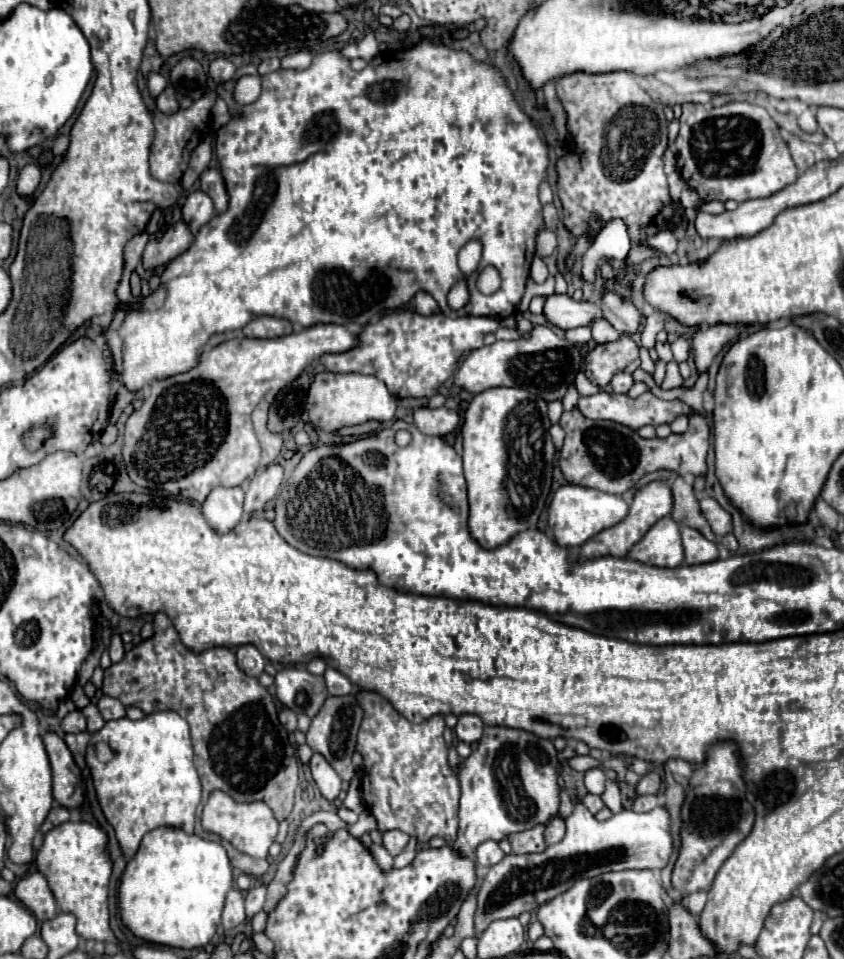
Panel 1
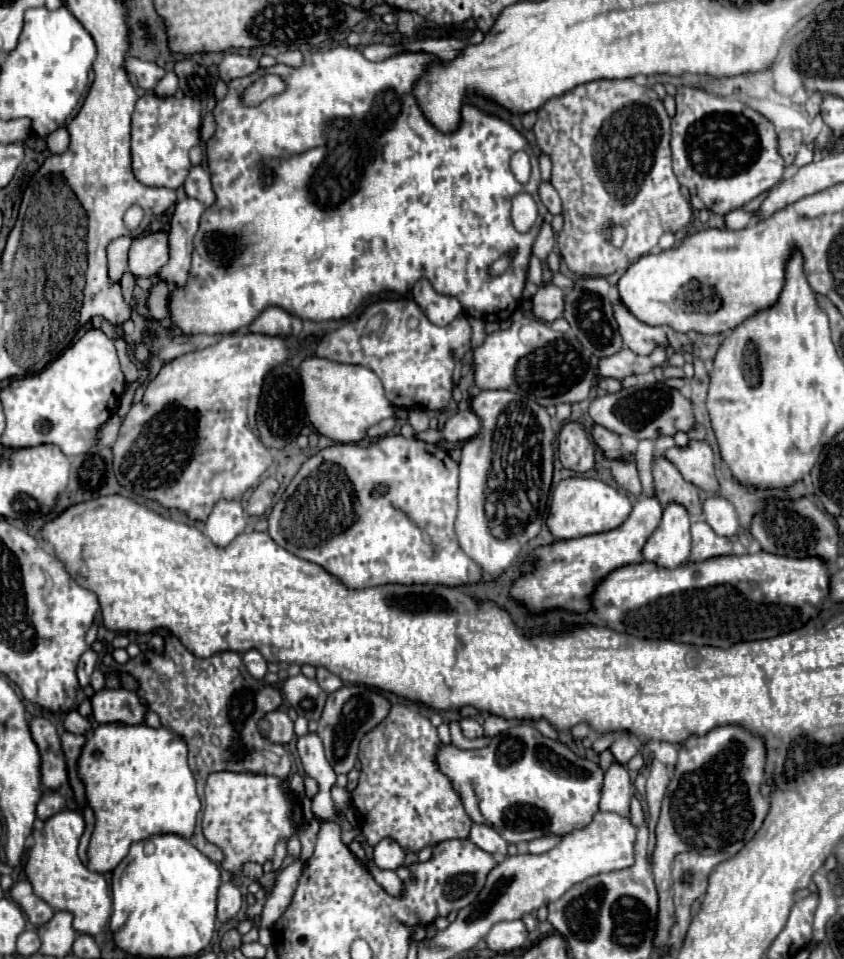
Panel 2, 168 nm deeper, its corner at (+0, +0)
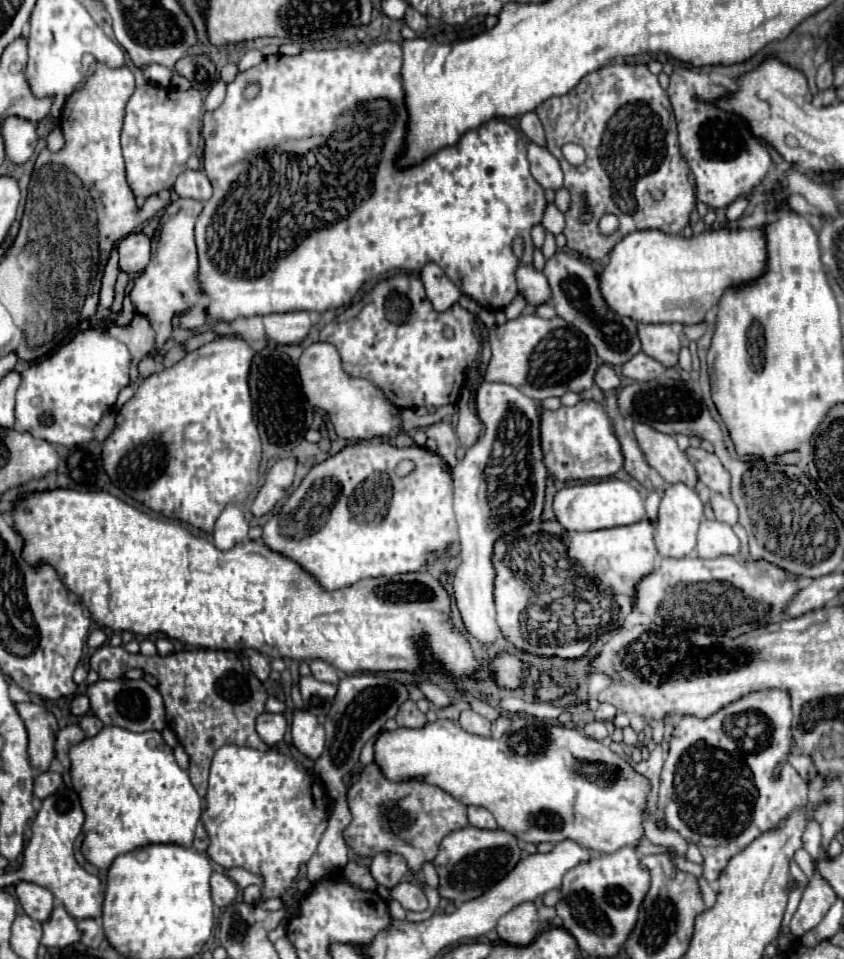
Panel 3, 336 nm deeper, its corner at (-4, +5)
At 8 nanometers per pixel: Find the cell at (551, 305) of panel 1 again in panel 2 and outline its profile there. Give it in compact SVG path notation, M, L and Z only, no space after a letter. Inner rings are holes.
M548 284L548 286L542 286L538 288L538 292L534 294L532 298L532 312L538 320L544 320L544 322L554 322L558 318L564 316L565 299L564 294L558 286L554 284Z

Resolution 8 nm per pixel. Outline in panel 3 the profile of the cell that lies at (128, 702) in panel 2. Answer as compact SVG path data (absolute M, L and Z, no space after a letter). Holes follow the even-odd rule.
M126 677L112 679L112 681L98 679L96 683L88 685L86 695L90 697L92 713L104 725L114 725L114 727L122 727L122 729L138 731L138 733L142 733L142 731L162 731L166 727L162 695L156 687L152 687L144 679L126 679Z

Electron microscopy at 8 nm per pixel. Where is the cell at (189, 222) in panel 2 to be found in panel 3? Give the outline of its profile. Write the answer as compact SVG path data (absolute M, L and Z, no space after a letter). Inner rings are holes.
M174 199L160 219L158 247L156 255L152 256L148 267L134 279L134 287L130 291L130 301L134 311L148 317L150 327L154 331L154 359L162 361L160 349L172 339L174 319L186 315L196 301L204 295L198 283L198 255L194 243L194 223L202 211L202 203L194 199Z

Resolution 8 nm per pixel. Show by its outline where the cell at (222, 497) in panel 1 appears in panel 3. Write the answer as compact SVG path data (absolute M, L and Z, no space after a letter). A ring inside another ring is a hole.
M228 505L216 521L214 545L222 551L248 541L248 523L236 505Z

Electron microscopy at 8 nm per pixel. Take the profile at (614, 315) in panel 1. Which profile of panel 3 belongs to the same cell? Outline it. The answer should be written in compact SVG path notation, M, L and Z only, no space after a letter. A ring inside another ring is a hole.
M642 324L638 325L638 337L642 341L642 351L660 361L666 369L668 367L674 367L678 363L678 351L680 351L680 335L679 327L683 327L677 324Z

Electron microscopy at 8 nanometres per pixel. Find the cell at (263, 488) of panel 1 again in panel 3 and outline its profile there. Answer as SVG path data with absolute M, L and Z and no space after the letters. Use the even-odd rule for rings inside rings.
M282 457L274 461L274 465L266 471L266 481L252 503L254 517L264 517L266 513L270 513L272 507L288 493L296 475L296 467L296 457Z

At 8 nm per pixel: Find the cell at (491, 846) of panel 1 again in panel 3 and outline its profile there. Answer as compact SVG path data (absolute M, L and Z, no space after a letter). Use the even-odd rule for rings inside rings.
M470 805L468 807L468 823L474 825L474 827L480 827L480 829L498 829L494 815L484 807Z

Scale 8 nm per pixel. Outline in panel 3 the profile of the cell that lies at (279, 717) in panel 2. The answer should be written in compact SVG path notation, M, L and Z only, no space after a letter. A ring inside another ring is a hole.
M262 713L256 719L256 733L266 745L276 745L282 741L286 731L286 719L284 715L274 715L274 713Z

